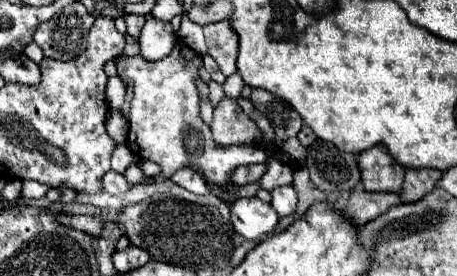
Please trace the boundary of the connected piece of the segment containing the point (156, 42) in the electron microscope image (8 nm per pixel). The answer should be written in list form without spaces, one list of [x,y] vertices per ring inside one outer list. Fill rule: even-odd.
[[[149,19],[139,35],[139,45],[141,45],[141,55],[147,61],[157,61],[163,59],[171,53],[173,45],[177,41],[175,31],[171,29],[171,23],[159,21],[159,19]]]

